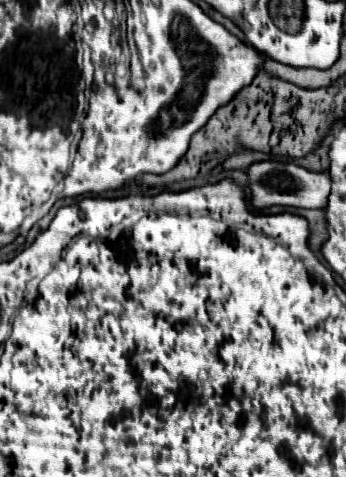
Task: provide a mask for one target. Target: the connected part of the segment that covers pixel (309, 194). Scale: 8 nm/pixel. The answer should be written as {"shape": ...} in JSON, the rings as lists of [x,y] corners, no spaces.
{"shape":[[[258,161],[246,169],[252,207],[264,209],[270,205],[292,205],[292,207],[308,207],[322,209],[330,195],[330,177],[328,173],[312,173],[296,163],[280,163],[280,161]]]}

